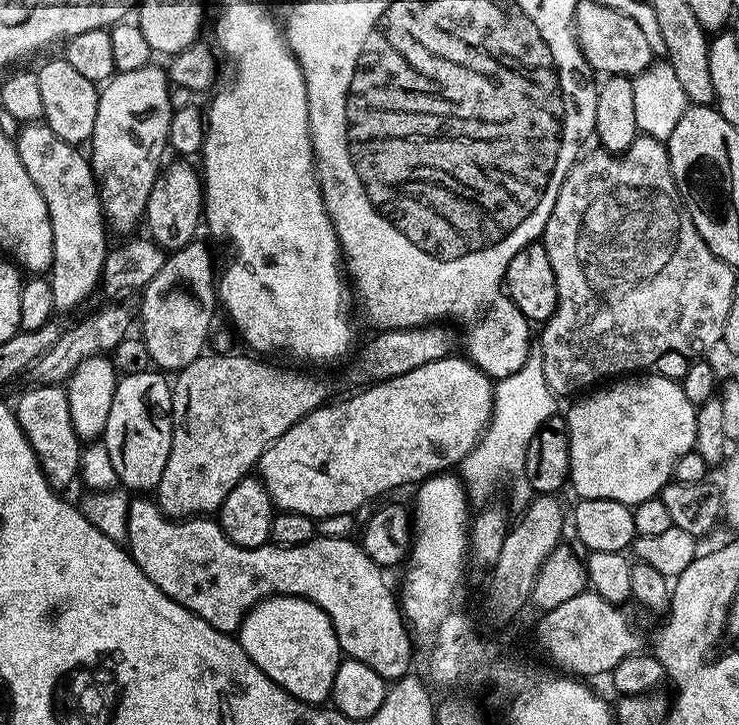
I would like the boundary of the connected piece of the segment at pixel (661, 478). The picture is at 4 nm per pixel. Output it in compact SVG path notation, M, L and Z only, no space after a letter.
M655 374L620 378L572 402L572 409L566 412L570 438L568 474L570 488L581 500L602 498L635 506L657 499L673 479L678 458L696 447L697 405L686 398L677 381Z

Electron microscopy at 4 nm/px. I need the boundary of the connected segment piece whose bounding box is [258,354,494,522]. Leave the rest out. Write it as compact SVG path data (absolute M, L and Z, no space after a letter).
M453 354L446 358L438 358L438 362L426 362L426 366L418 366L418 370L410 370L410 374L398 374L398 378L381 380L371 386L361 387L361 392L348 396L345 400L333 399L325 402L320 408L315 408L306 418L302 418L282 438L278 438L262 454L258 465L259 479L268 487L268 493L272 496L273 505L281 512L293 512L294 514L306 514L319 522L329 516L353 514L363 503L370 503L377 499L383 492L391 488L400 488L403 484L419 485L429 476L447 473L455 469L466 458L479 442L492 414L494 394L492 394L493 377L487 376L478 365L472 363L464 354Z

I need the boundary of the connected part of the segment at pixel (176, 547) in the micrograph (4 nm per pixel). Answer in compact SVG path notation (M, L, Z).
M136 498L133 499L129 506L129 522L128 537L126 539L126 547L132 554L132 561L142 570L142 574L146 574L146 578L150 578L150 582L154 582L154 586L158 586L158 590L162 590L162 594L166 594L170 598L174 598L174 602L178 602L182 606L186 606L186 610L190 610L194 614L198 614L198 618L202 618L206 622L210 622L210 626L214 626L219 632L227 632L229 634L239 633L240 624L244 621L244 616L254 607L255 604L261 604L263 600L269 596L305 596L310 602L314 602L322 609L325 614L332 619L332 625L336 631L336 637L340 643L341 653L349 660L357 660L358 662L366 662L366 666L370 666L370 670L374 670L386 682L395 682L402 676L409 675L408 668L414 664L414 641L408 631L408 625L404 619L404 614L400 610L397 593L390 585L384 581L386 576L385 569L379 568L371 558L364 553L359 543L352 538L342 538L326 535L317 535L310 542L306 542L302 546L282 546L281 544L273 544L271 542L258 546L257 548L243 548L235 544L228 535L224 533L224 529L219 523L212 518L169 518L160 511L160 505L152 498Z

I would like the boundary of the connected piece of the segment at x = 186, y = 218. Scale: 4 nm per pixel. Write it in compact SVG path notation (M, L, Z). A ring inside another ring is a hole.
M176 162L163 169L156 177L150 190L148 205L144 211L148 220L147 235L159 248L165 250L184 250L188 243L195 241L196 231L202 228L204 215L204 186L199 171L191 168L191 163Z

